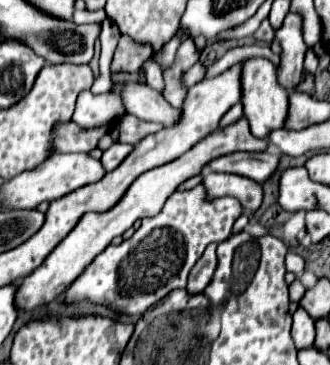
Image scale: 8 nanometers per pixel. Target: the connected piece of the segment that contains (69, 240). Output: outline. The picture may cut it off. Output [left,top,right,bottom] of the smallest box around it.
[17,118,267,310]

